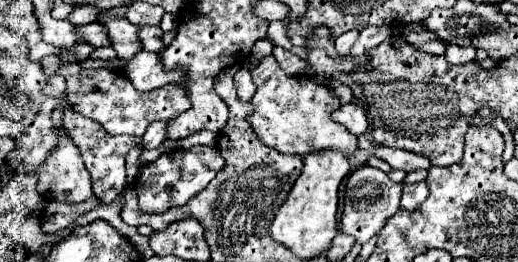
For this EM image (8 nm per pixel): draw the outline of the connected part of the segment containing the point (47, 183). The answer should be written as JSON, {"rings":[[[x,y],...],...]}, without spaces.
{"rings":[[[55,107],[53,113],[51,113],[51,119],[53,119],[53,125],[57,129],[57,147],[39,165],[39,169],[33,171],[33,175],[37,175],[37,191],[45,199],[57,199],[57,201],[65,201],[65,203],[79,203],[79,201],[93,195],[91,177],[89,177],[89,171],[83,165],[83,159],[81,159],[81,153],[79,153],[77,145],[69,139],[69,133],[61,129],[63,107]]]}

